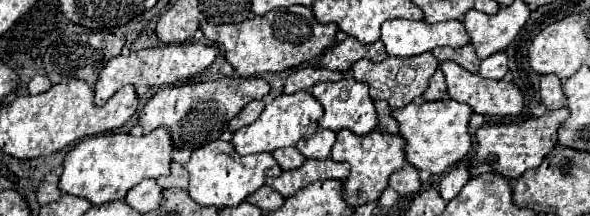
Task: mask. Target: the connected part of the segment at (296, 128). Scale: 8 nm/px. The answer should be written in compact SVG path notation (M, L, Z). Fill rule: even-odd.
M297 91L293 95L279 95L265 105L263 113L253 125L241 127L239 131L235 131L231 143L235 145L235 151L239 155L273 153L275 149L281 149L281 147L295 147L297 141L309 139L309 135L313 135L319 129L317 121L321 115L323 115L321 103L307 91Z

